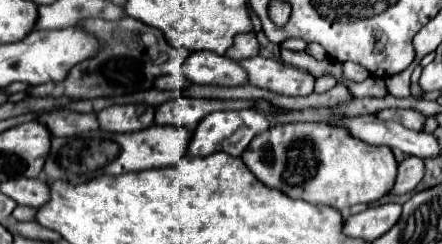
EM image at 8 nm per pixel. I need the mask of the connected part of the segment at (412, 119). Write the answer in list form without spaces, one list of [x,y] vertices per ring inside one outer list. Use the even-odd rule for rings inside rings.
[[[407,109],[407,115],[405,115],[401,123],[409,127],[409,129],[415,129],[415,131],[419,131],[421,127],[423,127],[423,123],[425,123],[425,115],[421,115],[421,113],[417,113],[417,111],[411,111],[411,109]]]

